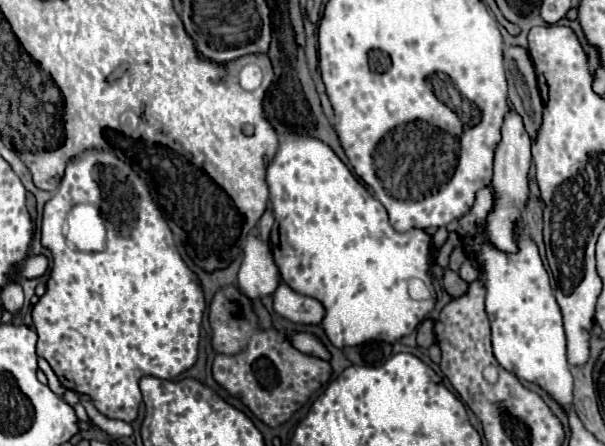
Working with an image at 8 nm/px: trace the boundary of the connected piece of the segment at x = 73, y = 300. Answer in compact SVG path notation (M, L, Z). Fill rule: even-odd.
M88 150L84 154L80 154L78 158L74 158L64 172L62 184L58 186L56 194L52 196L50 202L46 202L44 206L44 218L42 218L42 244L52 252L52 270L50 270L50 278L48 278L48 288L46 294L38 300L38 304L32 308L32 322L34 322L34 330L38 332L38 356L46 358L48 364L52 366L52 370L56 372L60 384L64 388L70 388L78 394L88 394L92 404L96 406L96 410L100 414L104 414L106 418L112 420L124 420L128 424L132 424L138 418L138 408L142 404L142 392L140 392L140 378L142 376L154 376L160 380L176 380L180 374L184 374L186 370L190 370L198 358L198 340L200 340L200 322L202 322L202 312L204 312L204 294L200 290L198 278L188 270L188 266L184 264L184 260L180 258L176 244L174 244L174 236L170 232L170 228L166 226L166 222L160 216L160 210L156 208L156 204L150 198L148 186L142 182L142 178L138 174L134 174L134 170L130 166L126 166L122 160L118 160L112 152L104 152L104 150ZM78 202L92 202L98 204L98 208L102 208L102 214L108 220L108 234L106 234L106 250L104 252L78 252L76 248L70 248L66 238L64 238L64 222L66 216L70 212L70 208Z

